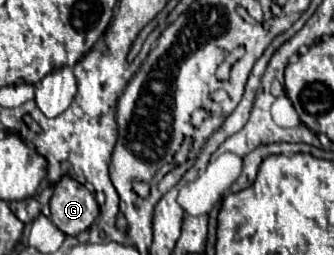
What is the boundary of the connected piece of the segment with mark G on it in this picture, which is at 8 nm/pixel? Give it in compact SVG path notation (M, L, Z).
M64 175L50 199L50 219L66 235L86 231L98 217L98 203L94 195L76 179Z

